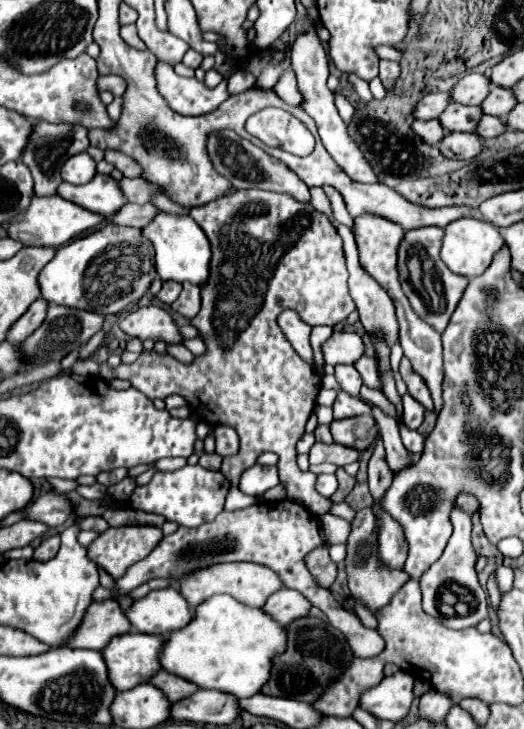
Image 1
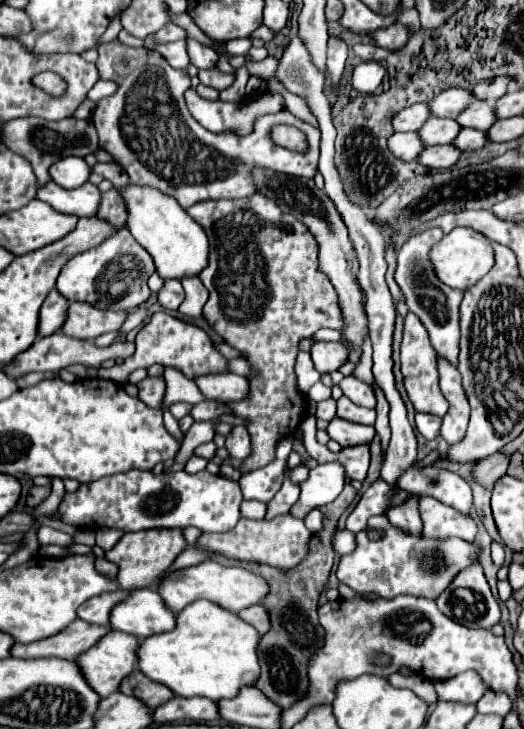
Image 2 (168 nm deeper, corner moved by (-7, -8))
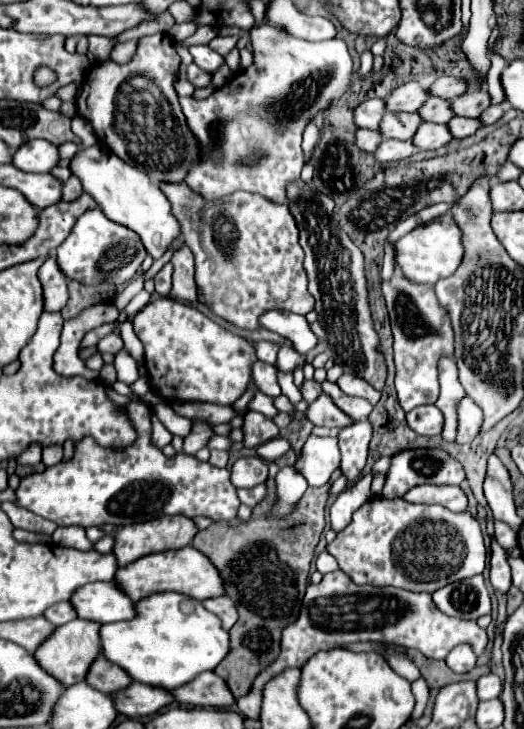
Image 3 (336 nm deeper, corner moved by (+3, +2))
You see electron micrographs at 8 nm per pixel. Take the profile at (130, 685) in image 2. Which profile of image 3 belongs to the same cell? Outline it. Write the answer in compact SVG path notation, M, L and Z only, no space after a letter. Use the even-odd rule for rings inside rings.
M101 655L99 661L95 661L93 667L89 669L87 683L103 693L119 693L127 689L133 683L133 679L127 677L125 669L121 669L119 665L113 665L107 657Z

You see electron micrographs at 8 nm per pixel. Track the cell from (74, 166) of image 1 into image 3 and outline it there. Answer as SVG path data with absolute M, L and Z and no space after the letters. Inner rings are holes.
M27 141L13 155L13 165L21 171L51 173L59 165L59 149L49 141Z

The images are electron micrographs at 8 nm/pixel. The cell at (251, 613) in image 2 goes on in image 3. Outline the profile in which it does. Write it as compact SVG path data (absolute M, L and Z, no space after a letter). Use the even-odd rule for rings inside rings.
M221 595L221 597L213 597L213 599L207 599L203 601L205 609L213 611L225 625L225 629L231 629L237 619L239 619L239 613L237 613L237 607L235 607L235 601L227 595Z

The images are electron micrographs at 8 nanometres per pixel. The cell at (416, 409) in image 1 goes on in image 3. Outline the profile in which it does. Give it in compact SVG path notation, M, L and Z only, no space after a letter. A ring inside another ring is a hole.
M419 405L407 413L409 427L419 435L439 435L443 429L441 411L435 405Z

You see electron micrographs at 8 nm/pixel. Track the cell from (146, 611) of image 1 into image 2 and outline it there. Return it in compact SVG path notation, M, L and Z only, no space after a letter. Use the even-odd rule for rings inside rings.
M135 589L117 603L109 615L109 627L131 633L137 639L171 631L175 627L175 613L171 613L157 591Z

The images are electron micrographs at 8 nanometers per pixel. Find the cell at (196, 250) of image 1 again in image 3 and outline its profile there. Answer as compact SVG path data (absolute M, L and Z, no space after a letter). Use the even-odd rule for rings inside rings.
M103 145L81 149L71 161L71 171L75 177L81 179L83 189L93 195L101 211L111 221L133 229L141 237L147 253L153 259L161 259L165 251L169 251L171 245L183 235L177 217L171 213L167 197L161 193L161 187L153 183L145 173L121 161L115 153L103 149Z

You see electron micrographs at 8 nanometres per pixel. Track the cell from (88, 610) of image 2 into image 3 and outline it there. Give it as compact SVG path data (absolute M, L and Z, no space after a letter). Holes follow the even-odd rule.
M61 601L57 605L51 605L47 611L45 611L45 617L49 621L53 621L53 625L65 625L69 621L73 621L77 617L77 611L73 609L73 605L69 605L71 601Z

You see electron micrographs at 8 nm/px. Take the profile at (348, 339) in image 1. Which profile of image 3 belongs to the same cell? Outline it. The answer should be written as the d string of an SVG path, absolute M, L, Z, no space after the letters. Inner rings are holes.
M281 311L265 313L265 317L261 317L261 327L287 337L299 353L309 353L317 347L317 337L303 315Z

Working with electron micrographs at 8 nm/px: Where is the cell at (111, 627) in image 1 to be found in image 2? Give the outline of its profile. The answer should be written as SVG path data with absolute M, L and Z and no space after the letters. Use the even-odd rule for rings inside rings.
M75 619L71 627L59 631L59 635L51 635L47 639L39 639L39 643L25 643L13 645L11 657L59 657L59 659L75 659L79 653L87 651L91 645L99 641L109 631L109 627L91 625L85 621Z

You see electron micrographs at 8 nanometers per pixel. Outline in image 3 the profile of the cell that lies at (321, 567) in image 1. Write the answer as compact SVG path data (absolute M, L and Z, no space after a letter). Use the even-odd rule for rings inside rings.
M269 477L265 485L267 497L253 509L247 523L241 523L235 529L227 527L225 521L213 523L211 527L199 531L191 543L221 571L225 595L237 601L239 621L229 631L233 649L215 669L215 673L233 689L235 697L247 695L255 677L279 657L281 633L299 617L309 567L325 527L325 503L331 491L331 483L319 489L309 487L297 503L297 509L287 519L267 519L265 513L275 501L275 479Z

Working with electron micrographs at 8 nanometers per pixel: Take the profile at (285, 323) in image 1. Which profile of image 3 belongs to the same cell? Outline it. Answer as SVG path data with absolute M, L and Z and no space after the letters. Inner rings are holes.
M281 345L279 353L277 353L277 363L275 367L281 371L281 373L293 373L297 367L303 367L307 363L307 357L297 353L295 347L291 345Z

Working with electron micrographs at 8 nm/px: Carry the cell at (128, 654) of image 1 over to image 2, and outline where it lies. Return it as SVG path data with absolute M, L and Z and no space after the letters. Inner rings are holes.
M109 631L107 635L103 635L103 639L99 639L99 643L95 643L95 647L83 651L83 655L75 659L75 663L79 665L79 671L83 671L83 677L87 677L87 683L91 683L91 689L95 689L99 697L105 697L115 693L119 683L133 671L137 663L137 645L139 639L133 635L121 631Z

